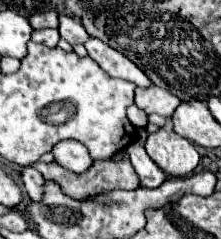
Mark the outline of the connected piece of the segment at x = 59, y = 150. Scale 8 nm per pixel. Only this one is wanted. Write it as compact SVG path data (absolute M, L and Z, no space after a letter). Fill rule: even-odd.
M70 139L68 141L62 141L52 151L54 151L56 161L62 167L74 171L74 173L88 171L92 167L92 163L94 163L94 159L86 151L86 147L82 143L78 143L78 141L70 141Z

